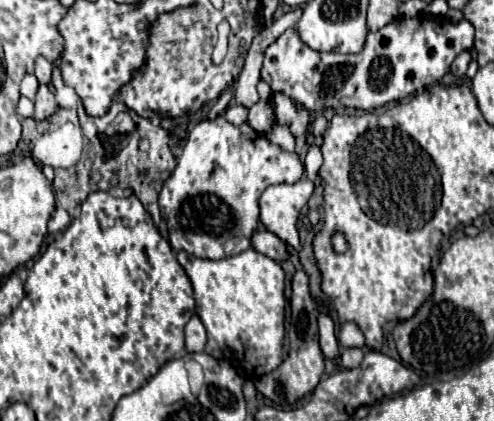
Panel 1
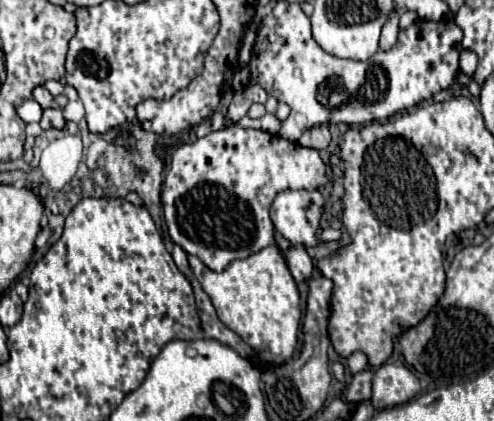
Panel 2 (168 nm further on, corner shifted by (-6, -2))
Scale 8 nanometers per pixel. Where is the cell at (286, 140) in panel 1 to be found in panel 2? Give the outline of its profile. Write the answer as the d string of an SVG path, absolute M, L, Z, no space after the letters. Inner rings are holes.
M278 1L270 15L266 15L258 25L258 35L254 43L254 59L250 59L250 79L248 85L262 85L268 95L274 95L278 101L290 105L290 117L282 123L278 135L288 141L298 141L300 135L322 123L346 123L346 125L364 125L374 119L386 119L398 111L412 109L414 105L432 99L442 89L448 89L456 75L460 73L460 51L462 51L462 31L454 21L416 21L412 27L400 31L396 45L390 51L378 51L366 61L338 59L326 53L312 37L310 19L298 3Z

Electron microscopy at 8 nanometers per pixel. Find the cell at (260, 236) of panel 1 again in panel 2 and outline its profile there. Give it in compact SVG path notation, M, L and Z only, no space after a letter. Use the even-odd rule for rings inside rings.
M296 247L284 251L284 255L286 255L288 267L290 267L296 283L300 283L300 281L308 283L312 279L312 273L314 273L314 263L312 263L310 255L304 249L296 249Z

